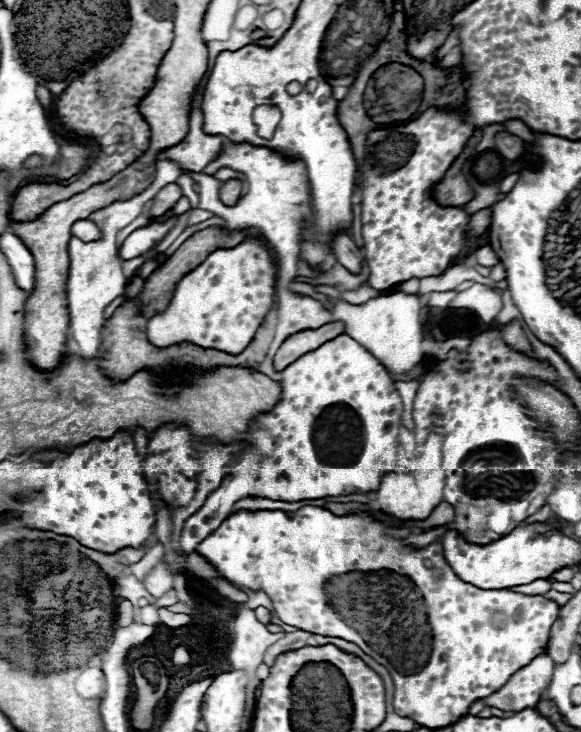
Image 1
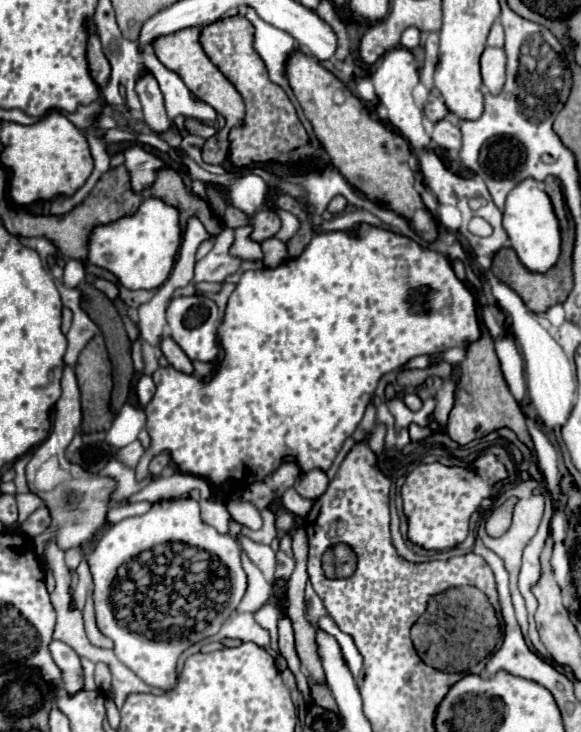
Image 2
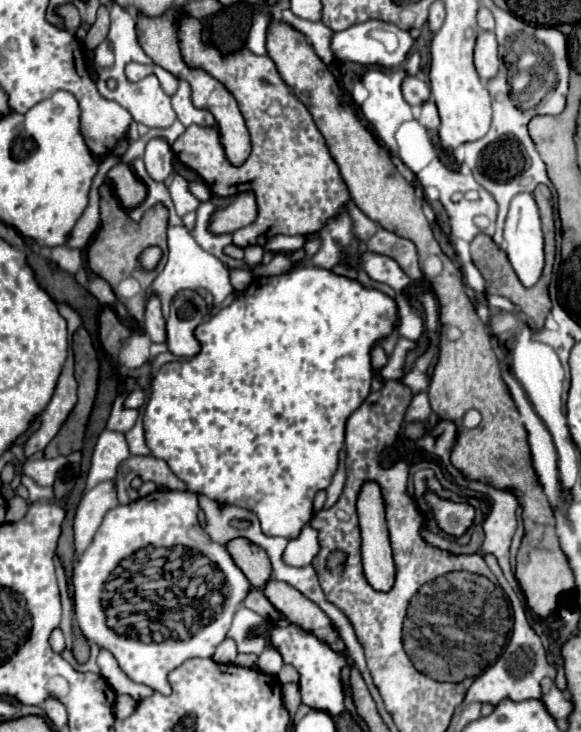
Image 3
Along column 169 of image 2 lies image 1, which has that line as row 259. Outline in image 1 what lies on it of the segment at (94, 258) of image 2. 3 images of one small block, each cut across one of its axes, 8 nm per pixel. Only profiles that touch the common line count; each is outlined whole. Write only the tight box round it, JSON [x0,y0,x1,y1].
[148,234,276,354]

